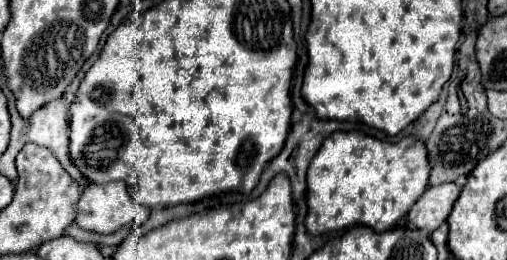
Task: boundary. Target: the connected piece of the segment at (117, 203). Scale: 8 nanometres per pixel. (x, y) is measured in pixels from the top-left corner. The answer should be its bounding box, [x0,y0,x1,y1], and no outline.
[75,181,139,233]

